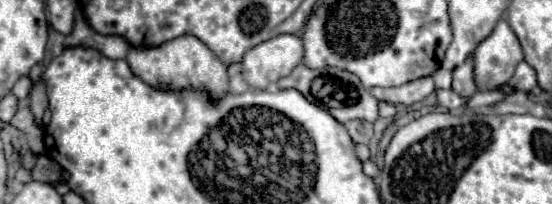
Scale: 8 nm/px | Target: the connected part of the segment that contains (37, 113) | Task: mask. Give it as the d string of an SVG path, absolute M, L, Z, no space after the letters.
M38 83L38 85L34 85L34 89L32 89L32 93L30 93L30 111L32 111L34 121L36 121L36 125L38 125L40 129L44 127L42 115L44 115L44 111L46 111L46 107L48 107L46 89L44 89L42 83Z

